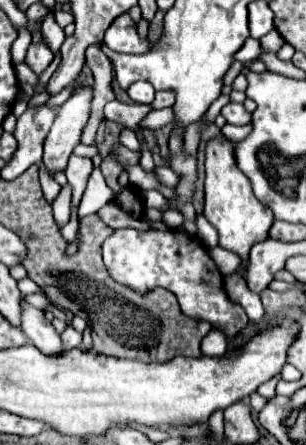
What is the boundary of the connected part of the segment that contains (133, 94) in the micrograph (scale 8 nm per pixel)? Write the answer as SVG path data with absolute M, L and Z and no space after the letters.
M134 82L128 88L128 96L136 104L152 104L152 100L154 100L154 88L150 84L146 84L146 82Z

